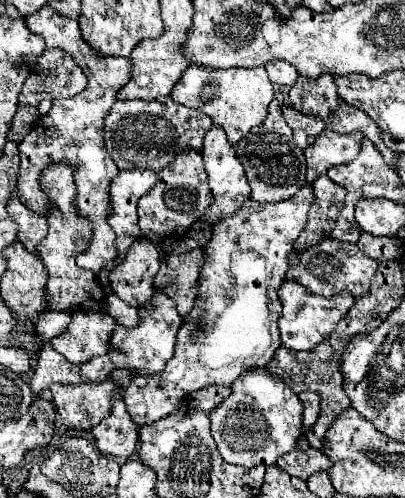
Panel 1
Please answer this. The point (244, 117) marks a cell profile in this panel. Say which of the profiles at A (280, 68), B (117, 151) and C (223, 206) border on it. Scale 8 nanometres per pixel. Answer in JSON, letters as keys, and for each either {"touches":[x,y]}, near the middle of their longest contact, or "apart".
{"A":{"touches":[268,76]},"B":{"touches":[192,107]},"C":{"touches":[225,133]}}

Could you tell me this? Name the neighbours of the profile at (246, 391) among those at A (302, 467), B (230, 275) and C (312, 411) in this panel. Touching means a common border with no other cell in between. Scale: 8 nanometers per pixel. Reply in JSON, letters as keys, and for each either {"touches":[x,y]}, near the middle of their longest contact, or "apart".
{"A":{"touches":[284,453]},"B":{"touches":[245,372]},"C":{"touches":[302,412]}}

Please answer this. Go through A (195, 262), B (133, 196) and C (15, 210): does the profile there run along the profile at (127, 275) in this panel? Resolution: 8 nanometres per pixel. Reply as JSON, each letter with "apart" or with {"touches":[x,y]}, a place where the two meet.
{"A":{"touches":[156,273]},"B":{"touches":[119,264]},"C":"apart"}

